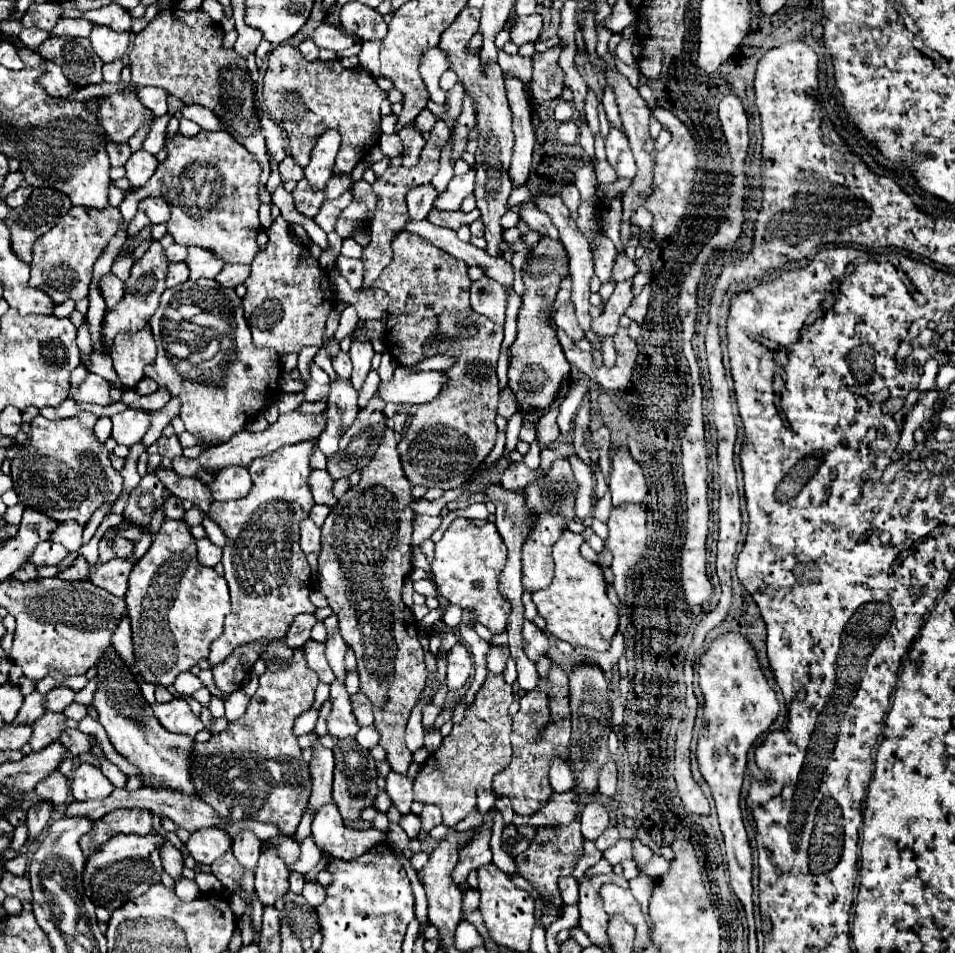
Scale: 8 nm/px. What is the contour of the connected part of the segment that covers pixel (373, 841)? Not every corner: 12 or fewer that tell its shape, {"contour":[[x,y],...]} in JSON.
{"contour":[[322,806],[312,838],[322,854],[358,858],[378,846],[376,828],[344,826],[336,806]]}

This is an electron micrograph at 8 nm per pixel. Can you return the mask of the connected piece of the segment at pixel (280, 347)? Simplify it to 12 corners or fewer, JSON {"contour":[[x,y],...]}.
{"contour":[[274,220],[242,302],[254,346],[320,348],[328,274]]}

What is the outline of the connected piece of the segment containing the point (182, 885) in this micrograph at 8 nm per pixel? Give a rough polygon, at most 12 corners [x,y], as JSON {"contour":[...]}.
{"contour":[[194,880],[176,882],[176,896],[182,902],[194,902],[200,888]]}

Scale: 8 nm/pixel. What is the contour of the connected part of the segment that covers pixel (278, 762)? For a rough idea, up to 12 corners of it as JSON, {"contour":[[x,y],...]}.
{"contour":[[304,648],[246,714],[194,746],[224,820],[292,836],[310,800],[294,720],[314,704]]}

